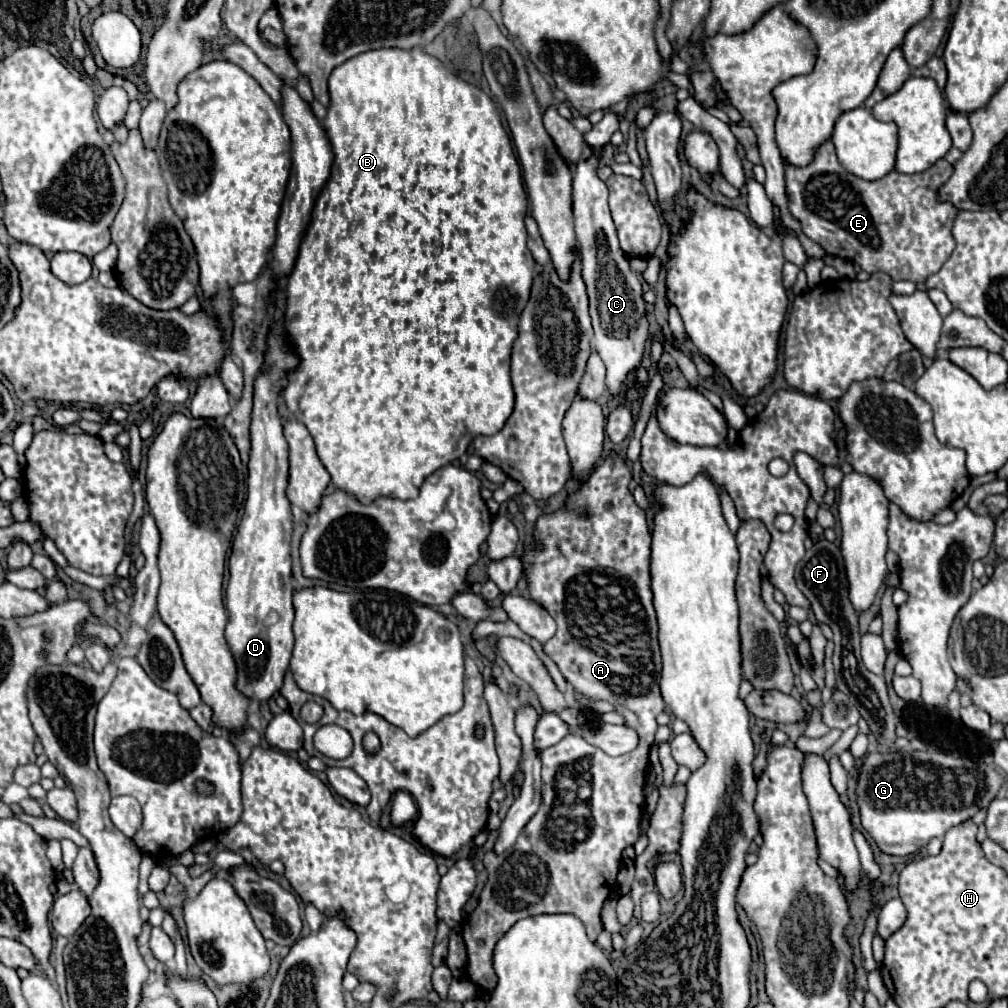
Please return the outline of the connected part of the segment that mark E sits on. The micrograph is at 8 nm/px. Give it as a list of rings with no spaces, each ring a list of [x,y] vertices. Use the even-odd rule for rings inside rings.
[[[829,138],[815,150],[811,164],[807,164],[805,168],[785,164],[785,192],[787,192],[787,204],[791,216],[799,220],[805,236],[821,244],[827,250],[827,254],[859,264],[861,270],[869,274],[885,272],[891,276],[891,280],[911,280],[917,284],[917,282],[925,282],[931,274],[939,272],[955,248],[951,228],[959,210],[953,208],[953,204],[949,202],[937,200],[937,192],[941,184],[945,184],[945,180],[949,180],[951,174],[953,174],[953,166],[945,158],[941,158],[929,170],[913,176],[891,172],[881,180],[867,182],[847,172],[839,164],[833,142]]]

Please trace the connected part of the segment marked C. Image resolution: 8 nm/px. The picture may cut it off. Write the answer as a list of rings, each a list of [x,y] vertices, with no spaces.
[[[607,110],[603,120],[595,124],[589,132],[583,134],[585,144],[593,150],[587,160],[581,160],[575,166],[573,174],[573,214],[575,214],[575,234],[581,248],[581,264],[583,264],[583,280],[589,296],[589,314],[593,324],[593,348],[603,358],[607,366],[607,390],[613,396],[623,394],[623,384],[627,376],[639,368],[649,340],[649,322],[643,300],[643,286],[635,270],[629,266],[629,258],[621,252],[617,232],[613,226],[613,218],[609,214],[607,198],[609,190],[603,180],[597,176],[597,164],[601,160],[601,152],[609,144],[613,132],[619,130],[617,116]]]

